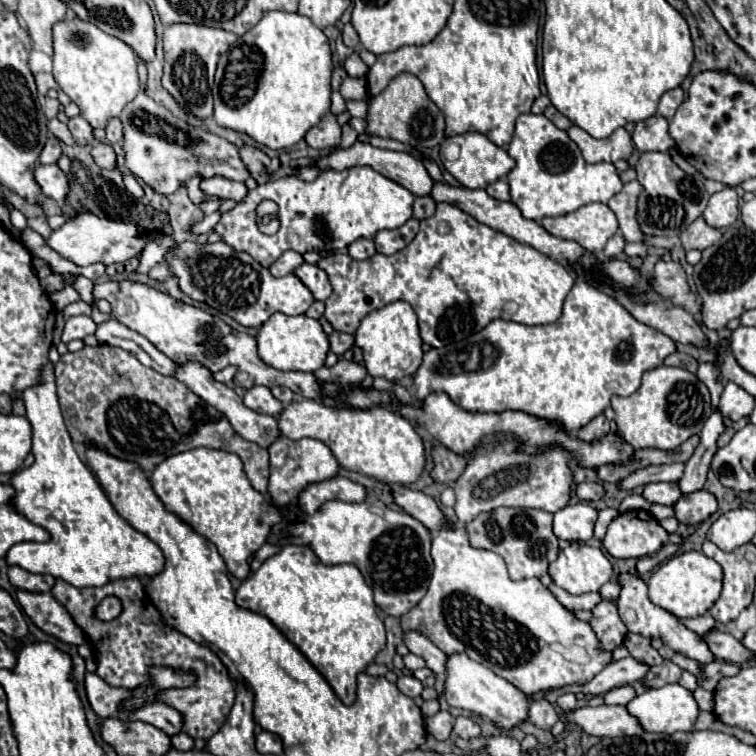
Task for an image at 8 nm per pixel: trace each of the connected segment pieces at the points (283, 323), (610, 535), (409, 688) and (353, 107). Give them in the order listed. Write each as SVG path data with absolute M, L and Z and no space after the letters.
M277 312L259 328L257 334L259 344L259 356L265 364L271 364L279 370L301 370L301 372L315 372L325 364L327 352L329 352L329 338L323 332L321 324L305 314L299 316L287 316Z
M631 510L609 524L603 546L613 558L643 558L653 556L667 536L651 512Z
M399 676L397 688L409 698L417 698L421 694L421 690L423 690L423 684L415 676Z
M359 100L359 102L347 102L347 110L355 118L365 118L369 108L367 108L367 102L365 100Z

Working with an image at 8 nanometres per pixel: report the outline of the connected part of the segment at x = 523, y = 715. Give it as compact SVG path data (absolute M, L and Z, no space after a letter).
M465 652L447 654L447 678L443 686L443 696L449 706L469 710L479 716L491 718L499 728L511 730L513 726L519 726L527 720L527 696L519 692L513 684L485 668L483 664L471 660Z

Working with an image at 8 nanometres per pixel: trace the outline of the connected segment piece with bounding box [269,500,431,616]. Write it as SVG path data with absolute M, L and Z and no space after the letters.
M329 500L329 502L321 504L317 508L317 512L311 516L293 504L279 506L279 510L283 514L281 528L279 528L279 524L273 526L269 544L279 546L279 542L283 542L283 540L293 540L293 542L301 542L301 544L309 546L323 564L355 564L361 570L367 586L373 590L375 604L385 614L403 616L411 608L415 608L415 604L425 596L427 584L431 580L431 554L429 554L431 532L413 516L409 516L405 512L389 510L381 500L377 500L377 504L369 504L367 500L365 502Z

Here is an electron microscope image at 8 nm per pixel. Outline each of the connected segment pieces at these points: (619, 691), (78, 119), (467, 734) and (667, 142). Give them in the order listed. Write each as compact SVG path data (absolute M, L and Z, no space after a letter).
M630 685L614 688L604 696L604 703L607 705L623 705L625 706L633 697L636 692Z
M75 116L75 118L69 118L69 122L67 122L67 126L69 126L69 130L71 130L71 134L73 134L73 138L75 138L75 142L77 144L89 144L89 142L93 142L93 134L91 134L91 126L89 126L89 122L83 118L83 116Z
M459 716L455 720L455 726L453 726L453 732L461 738L475 738L481 734L481 728L477 722L473 722L471 718L465 718L465 716Z
M655 114L643 122L637 122L633 132L633 144L641 152L647 152L647 150L667 152L667 148L675 146L675 140L669 134L669 120Z

